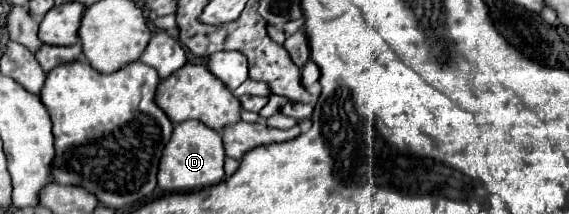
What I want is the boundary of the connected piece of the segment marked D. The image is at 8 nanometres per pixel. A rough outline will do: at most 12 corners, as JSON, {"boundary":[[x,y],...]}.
{"boundary":[[199,120],[175,126],[159,162],[163,192],[219,184],[221,134]]}

